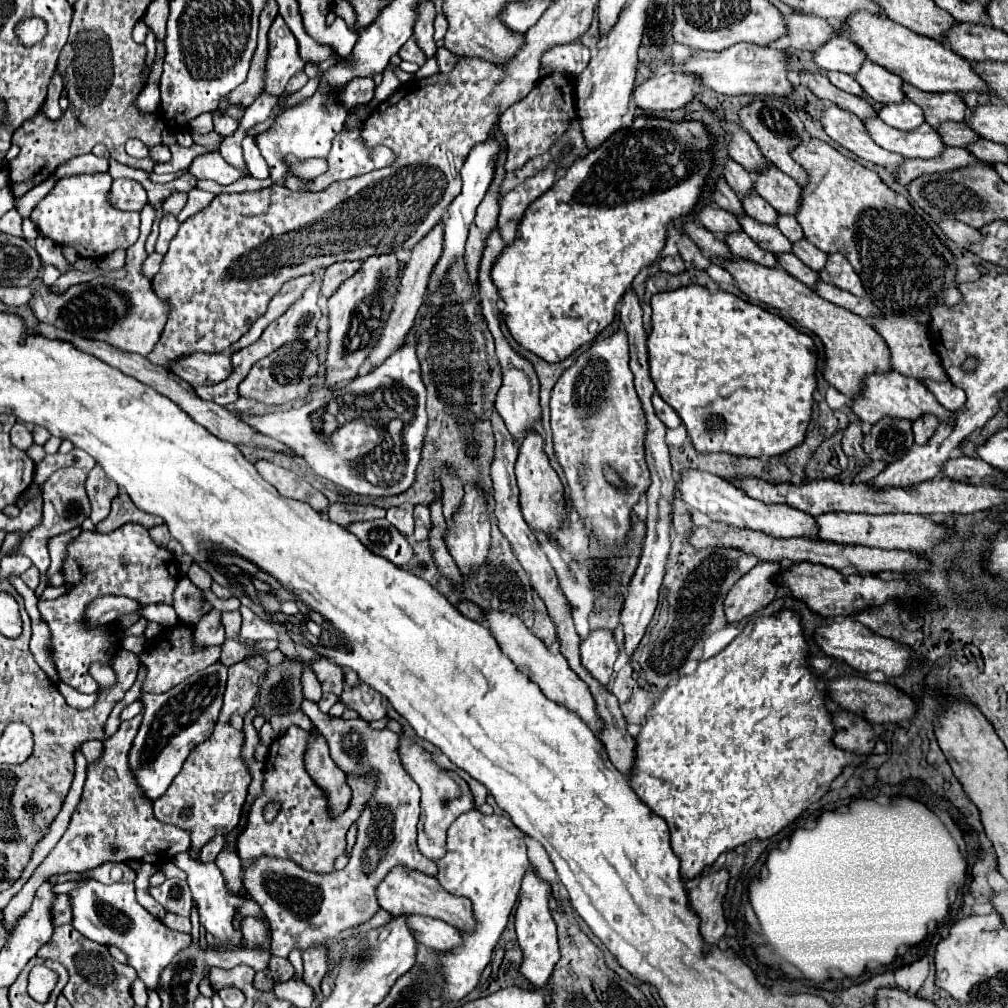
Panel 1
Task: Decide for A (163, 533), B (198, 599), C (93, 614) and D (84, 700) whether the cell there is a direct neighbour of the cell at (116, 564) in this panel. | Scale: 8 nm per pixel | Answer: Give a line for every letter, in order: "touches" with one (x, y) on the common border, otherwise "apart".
A: touches (154, 541)
B: touches (174, 589)
C: touches (108, 595)
D: touches (77, 689)

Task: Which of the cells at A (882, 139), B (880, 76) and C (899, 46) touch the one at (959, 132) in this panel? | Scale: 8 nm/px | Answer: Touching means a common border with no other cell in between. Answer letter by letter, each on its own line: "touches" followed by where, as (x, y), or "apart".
A: touches (941, 137)
B: apart
C: apart

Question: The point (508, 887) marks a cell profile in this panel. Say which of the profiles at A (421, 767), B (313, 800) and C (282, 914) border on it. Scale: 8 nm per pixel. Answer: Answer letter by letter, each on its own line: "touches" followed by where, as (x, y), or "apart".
A: touches (448, 830)
B: apart
C: touches (437, 870)

